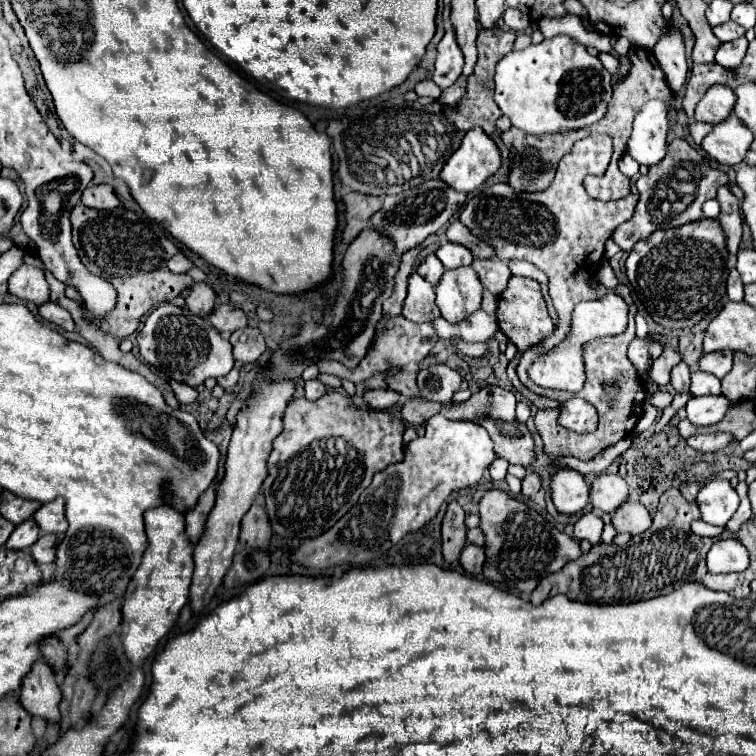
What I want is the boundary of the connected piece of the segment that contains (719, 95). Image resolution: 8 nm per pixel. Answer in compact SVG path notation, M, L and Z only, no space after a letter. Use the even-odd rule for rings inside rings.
M712 85L696 105L696 121L716 125L734 111L734 105L736 105L734 89L730 89L728 85Z

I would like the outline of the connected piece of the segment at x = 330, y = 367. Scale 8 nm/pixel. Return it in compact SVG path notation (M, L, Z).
M384 317L378 323L376 343L374 343L372 351L368 351L368 355L360 361L360 365L356 369L346 369L344 365L338 365L338 361L330 361L330 359L324 359L322 363L318 363L318 367L322 373L330 373L330 375L336 375L340 379L348 379L352 383L360 383L374 373L384 373L388 367L408 367L410 363L420 363L432 351L436 341L438 341L438 335L434 333L432 321L412 323L404 317L394 317L394 319Z

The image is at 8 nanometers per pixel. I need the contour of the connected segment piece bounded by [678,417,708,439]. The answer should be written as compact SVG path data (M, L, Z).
M686 417L680 419L680 423L678 423L678 433L680 433L680 437L684 437L684 439L692 437L694 433L706 433L706 431L708 431L706 427L694 427Z

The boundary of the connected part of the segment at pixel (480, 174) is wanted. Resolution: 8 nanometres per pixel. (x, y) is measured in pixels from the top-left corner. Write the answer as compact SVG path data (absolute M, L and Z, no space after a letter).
M472 127L458 151L446 161L440 179L448 181L454 189L470 193L478 189L488 177L502 167L502 153L498 145L480 129Z

